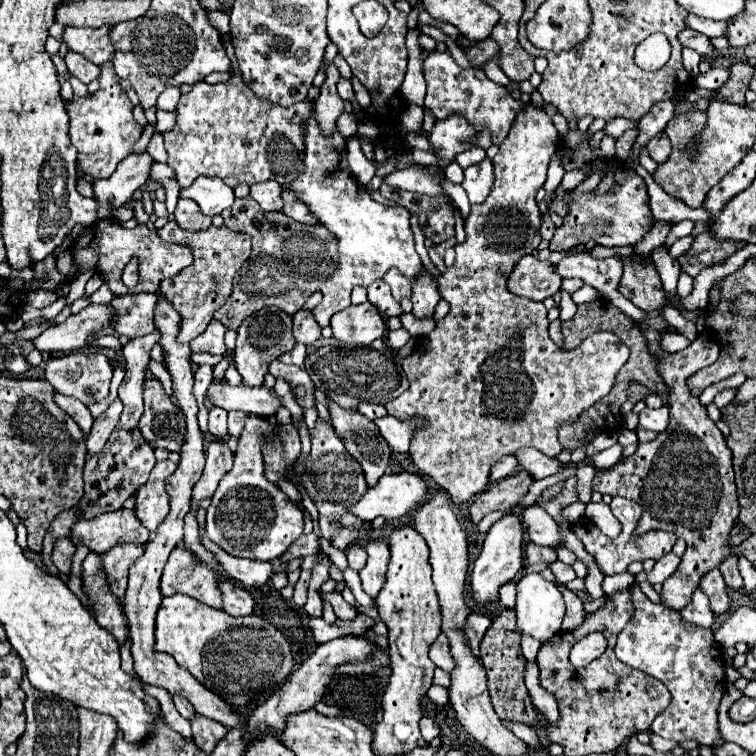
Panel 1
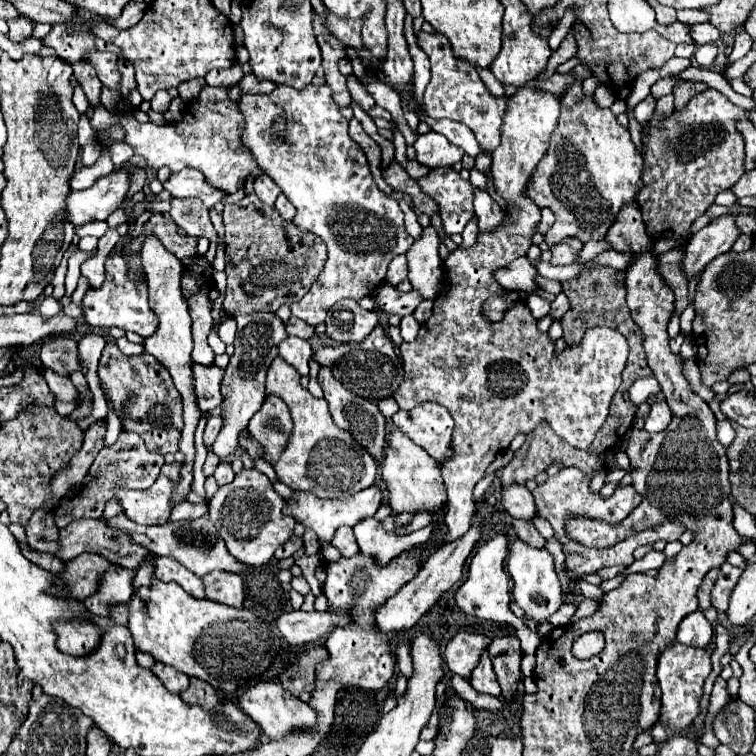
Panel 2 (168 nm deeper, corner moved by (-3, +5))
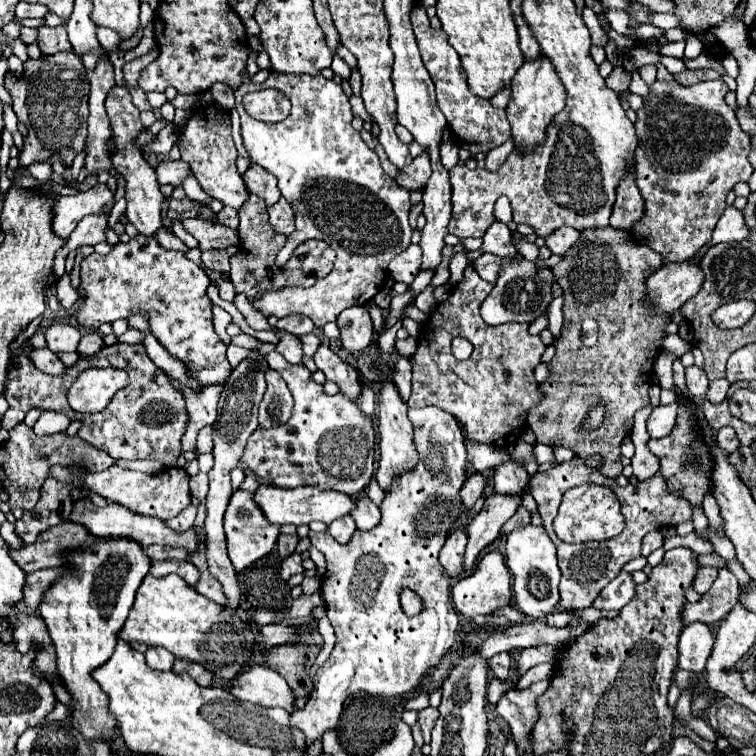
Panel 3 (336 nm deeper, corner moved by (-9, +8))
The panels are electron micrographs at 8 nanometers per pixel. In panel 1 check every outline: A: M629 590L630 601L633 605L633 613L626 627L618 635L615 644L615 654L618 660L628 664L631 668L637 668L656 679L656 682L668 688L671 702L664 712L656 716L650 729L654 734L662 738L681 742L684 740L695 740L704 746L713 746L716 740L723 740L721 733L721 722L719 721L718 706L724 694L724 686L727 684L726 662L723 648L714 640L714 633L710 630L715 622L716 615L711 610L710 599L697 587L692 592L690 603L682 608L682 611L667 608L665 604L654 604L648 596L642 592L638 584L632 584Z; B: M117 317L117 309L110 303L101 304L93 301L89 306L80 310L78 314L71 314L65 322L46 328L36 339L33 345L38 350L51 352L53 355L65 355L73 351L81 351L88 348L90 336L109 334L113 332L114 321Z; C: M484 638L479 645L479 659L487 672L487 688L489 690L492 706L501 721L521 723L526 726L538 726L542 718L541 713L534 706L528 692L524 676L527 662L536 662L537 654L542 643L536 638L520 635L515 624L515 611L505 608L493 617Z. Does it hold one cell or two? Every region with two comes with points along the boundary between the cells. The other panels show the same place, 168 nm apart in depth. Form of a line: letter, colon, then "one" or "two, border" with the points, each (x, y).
A: two, border (681, 611), (680, 615), (686, 621), (709, 628)
B: one
C: two, border (521, 635), (519, 646), (521, 653), (527, 661)

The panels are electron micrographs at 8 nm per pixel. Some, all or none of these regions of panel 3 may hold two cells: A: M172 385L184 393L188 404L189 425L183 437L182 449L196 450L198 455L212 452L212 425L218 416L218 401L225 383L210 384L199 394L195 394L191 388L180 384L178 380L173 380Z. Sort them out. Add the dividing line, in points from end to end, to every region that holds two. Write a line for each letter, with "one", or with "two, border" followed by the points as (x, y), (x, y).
A: two, border (211, 425), (205, 425), (197, 433), (195, 439), (196, 449)

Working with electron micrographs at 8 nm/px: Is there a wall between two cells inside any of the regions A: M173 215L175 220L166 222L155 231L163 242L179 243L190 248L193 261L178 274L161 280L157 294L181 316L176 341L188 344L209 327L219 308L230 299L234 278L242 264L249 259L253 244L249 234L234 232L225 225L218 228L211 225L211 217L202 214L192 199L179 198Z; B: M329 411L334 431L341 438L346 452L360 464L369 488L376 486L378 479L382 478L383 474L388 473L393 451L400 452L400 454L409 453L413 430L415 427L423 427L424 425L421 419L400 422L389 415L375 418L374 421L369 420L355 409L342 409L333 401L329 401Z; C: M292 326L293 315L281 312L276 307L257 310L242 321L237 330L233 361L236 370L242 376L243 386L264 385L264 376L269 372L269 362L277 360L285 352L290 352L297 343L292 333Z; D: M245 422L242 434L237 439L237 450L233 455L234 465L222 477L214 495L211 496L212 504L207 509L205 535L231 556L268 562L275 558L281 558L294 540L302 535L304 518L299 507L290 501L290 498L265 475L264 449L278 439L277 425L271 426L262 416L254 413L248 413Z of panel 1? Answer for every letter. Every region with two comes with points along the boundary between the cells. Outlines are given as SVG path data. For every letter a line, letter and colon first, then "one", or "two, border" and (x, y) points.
A: two, border (174, 221), (185, 229), (193, 231), (206, 229), (210, 224)
B: two, border (373, 421), (372, 423), (392, 451)
C: one
D: one

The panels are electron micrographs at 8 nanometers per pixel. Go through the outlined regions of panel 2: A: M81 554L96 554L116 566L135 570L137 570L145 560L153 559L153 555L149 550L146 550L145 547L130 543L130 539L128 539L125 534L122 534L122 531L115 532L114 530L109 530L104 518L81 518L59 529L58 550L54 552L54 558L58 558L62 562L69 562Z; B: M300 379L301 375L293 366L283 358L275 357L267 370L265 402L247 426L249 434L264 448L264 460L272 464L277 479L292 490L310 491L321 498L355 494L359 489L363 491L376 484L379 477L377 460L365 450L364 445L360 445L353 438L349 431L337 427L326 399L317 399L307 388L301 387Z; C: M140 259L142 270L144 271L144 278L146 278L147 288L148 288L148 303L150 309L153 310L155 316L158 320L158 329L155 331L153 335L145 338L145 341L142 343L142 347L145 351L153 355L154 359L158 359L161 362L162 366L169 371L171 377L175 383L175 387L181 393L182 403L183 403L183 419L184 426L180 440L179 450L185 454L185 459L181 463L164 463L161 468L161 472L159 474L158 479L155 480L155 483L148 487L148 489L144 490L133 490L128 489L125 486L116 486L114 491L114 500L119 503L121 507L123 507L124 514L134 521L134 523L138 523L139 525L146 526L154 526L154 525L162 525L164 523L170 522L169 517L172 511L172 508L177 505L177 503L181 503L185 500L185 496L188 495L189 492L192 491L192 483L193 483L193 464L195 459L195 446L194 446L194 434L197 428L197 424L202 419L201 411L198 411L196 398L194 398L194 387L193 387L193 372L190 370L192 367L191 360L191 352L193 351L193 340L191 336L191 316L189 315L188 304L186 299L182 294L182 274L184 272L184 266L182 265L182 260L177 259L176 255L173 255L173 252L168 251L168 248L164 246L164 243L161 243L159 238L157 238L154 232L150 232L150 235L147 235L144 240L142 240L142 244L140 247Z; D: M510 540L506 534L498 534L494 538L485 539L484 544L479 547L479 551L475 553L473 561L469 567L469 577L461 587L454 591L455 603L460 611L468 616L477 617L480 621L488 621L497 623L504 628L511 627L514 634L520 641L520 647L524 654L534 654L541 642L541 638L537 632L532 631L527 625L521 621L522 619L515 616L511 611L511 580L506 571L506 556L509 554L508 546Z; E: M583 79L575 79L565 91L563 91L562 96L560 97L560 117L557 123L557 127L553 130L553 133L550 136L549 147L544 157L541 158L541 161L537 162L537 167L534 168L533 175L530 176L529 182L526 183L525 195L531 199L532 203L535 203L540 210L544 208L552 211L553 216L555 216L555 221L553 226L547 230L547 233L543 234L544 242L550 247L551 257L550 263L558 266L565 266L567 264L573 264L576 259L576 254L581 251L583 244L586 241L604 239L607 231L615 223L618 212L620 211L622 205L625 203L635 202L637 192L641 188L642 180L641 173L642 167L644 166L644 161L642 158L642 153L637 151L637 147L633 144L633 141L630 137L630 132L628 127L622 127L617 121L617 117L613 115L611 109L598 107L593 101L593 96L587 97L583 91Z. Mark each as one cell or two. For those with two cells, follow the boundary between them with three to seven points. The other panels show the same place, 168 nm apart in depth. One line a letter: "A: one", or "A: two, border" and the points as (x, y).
A: one
B: two, border (266, 392), (273, 392), (282, 400), (292, 423), (283, 449), (272, 464)
C: two, border (182, 464), (180, 466), (179, 482), (173, 490), (171, 500), (173, 506)
D: one
E: two, border (583, 243), (578, 238), (567, 236), (554, 243), (550, 248)

